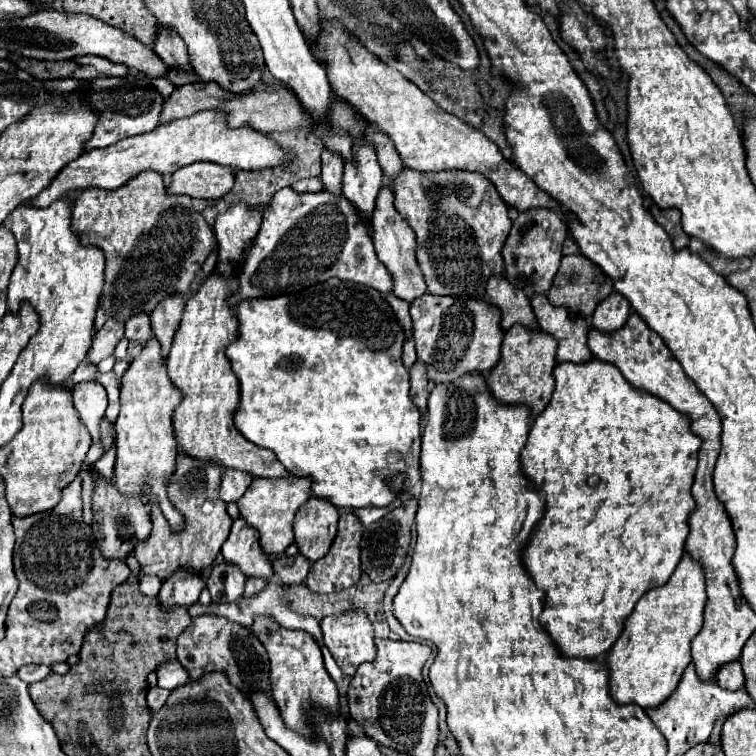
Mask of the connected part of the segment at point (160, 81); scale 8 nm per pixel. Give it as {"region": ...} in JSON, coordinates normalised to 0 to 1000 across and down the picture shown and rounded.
{"region":[[[220,102],[200,106],[200,114],[217,128],[222,128],[231,119],[231,114]]]}

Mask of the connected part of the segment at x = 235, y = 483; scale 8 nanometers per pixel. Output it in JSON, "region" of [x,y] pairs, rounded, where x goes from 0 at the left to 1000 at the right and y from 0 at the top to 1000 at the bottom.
{"region":[[[296,622],[294,630],[294,643],[291,643],[291,659],[296,664],[312,664],[325,646],[333,638],[333,627],[323,627],[320,622]]]}

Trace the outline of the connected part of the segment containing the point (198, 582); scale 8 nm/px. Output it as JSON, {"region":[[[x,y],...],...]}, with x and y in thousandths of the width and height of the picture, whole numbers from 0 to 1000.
{"region":[[[233,754],[228,765],[220,765],[212,778],[212,796],[217,802],[251,802],[262,794],[270,778],[270,765],[259,754]]]}

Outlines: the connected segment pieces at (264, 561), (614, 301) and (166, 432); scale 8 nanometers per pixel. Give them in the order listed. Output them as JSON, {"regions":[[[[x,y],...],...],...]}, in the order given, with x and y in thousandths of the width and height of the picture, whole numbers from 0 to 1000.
{"regions":[[[[320,685],[307,688],[304,709],[294,722],[294,735],[299,743],[312,746],[325,762],[341,762],[357,767],[362,759],[357,741],[344,733],[344,714],[333,696],[323,693]]],[[[810,386],[799,399],[794,399],[794,405],[788,407],[786,418],[783,418],[783,431],[794,434],[794,437],[817,437],[825,431],[828,421],[833,418],[833,399],[817,389]]],[[[201,447],[201,452],[193,452],[188,458],[185,468],[172,479],[169,489],[161,497],[161,513],[159,513],[161,540],[151,561],[153,593],[156,593],[151,616],[151,640],[161,653],[185,656],[190,664],[193,664],[190,640],[198,640],[201,653],[206,656],[228,701],[241,701],[243,696],[238,677],[225,667],[217,646],[222,630],[230,624],[235,601],[228,566],[228,548],[235,534],[238,534],[238,516],[228,511],[228,503],[222,503],[220,476],[212,474],[212,455],[206,452],[206,447]]]]}

